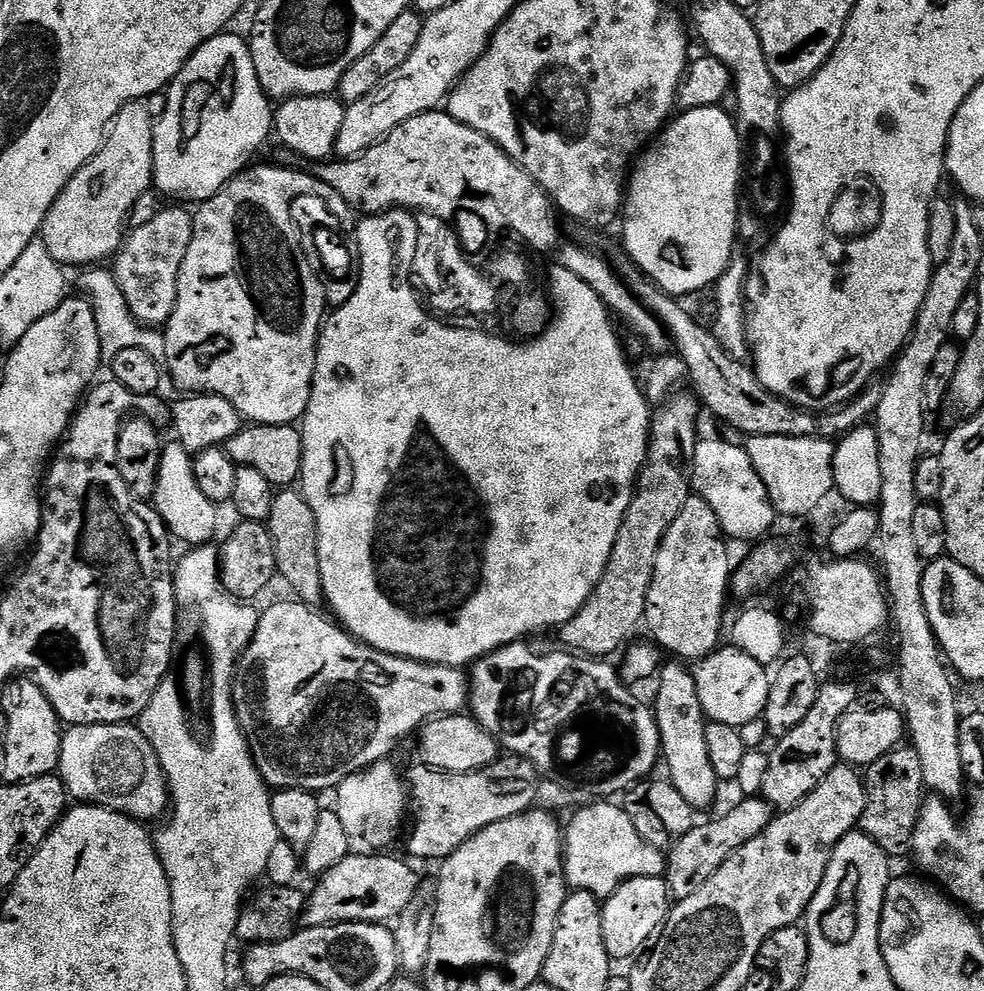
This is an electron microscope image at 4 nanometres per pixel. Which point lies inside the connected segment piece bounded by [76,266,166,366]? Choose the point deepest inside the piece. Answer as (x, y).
(118, 330)

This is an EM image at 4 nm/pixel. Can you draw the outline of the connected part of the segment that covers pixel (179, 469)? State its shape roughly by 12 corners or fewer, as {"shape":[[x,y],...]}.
{"shape":[[165,443],[154,497],[177,541],[209,543],[217,505],[198,490],[193,457]]}

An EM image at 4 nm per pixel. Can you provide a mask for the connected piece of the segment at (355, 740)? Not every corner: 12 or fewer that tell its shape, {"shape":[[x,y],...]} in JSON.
{"shape":[[299,599],[242,657],[269,789],[323,794],[469,707],[461,669]]}

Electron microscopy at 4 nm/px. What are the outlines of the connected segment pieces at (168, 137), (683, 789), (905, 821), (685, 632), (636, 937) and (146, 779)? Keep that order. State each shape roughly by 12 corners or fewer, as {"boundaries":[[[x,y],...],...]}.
{"boundaries":[[[247,39],[204,41],[155,121],[153,185],[203,203],[274,132]],[[683,663],[658,673],[666,776],[693,810],[715,802],[706,719]],[[911,746],[867,765],[858,825],[907,857],[926,799]],[[707,502],[666,530],[643,623],[669,657],[721,647],[733,561]],[[664,876],[622,881],[600,909],[619,962],[663,933],[674,900]],[[132,722],[71,725],[69,797],[141,822],[170,808],[158,754]]]}

